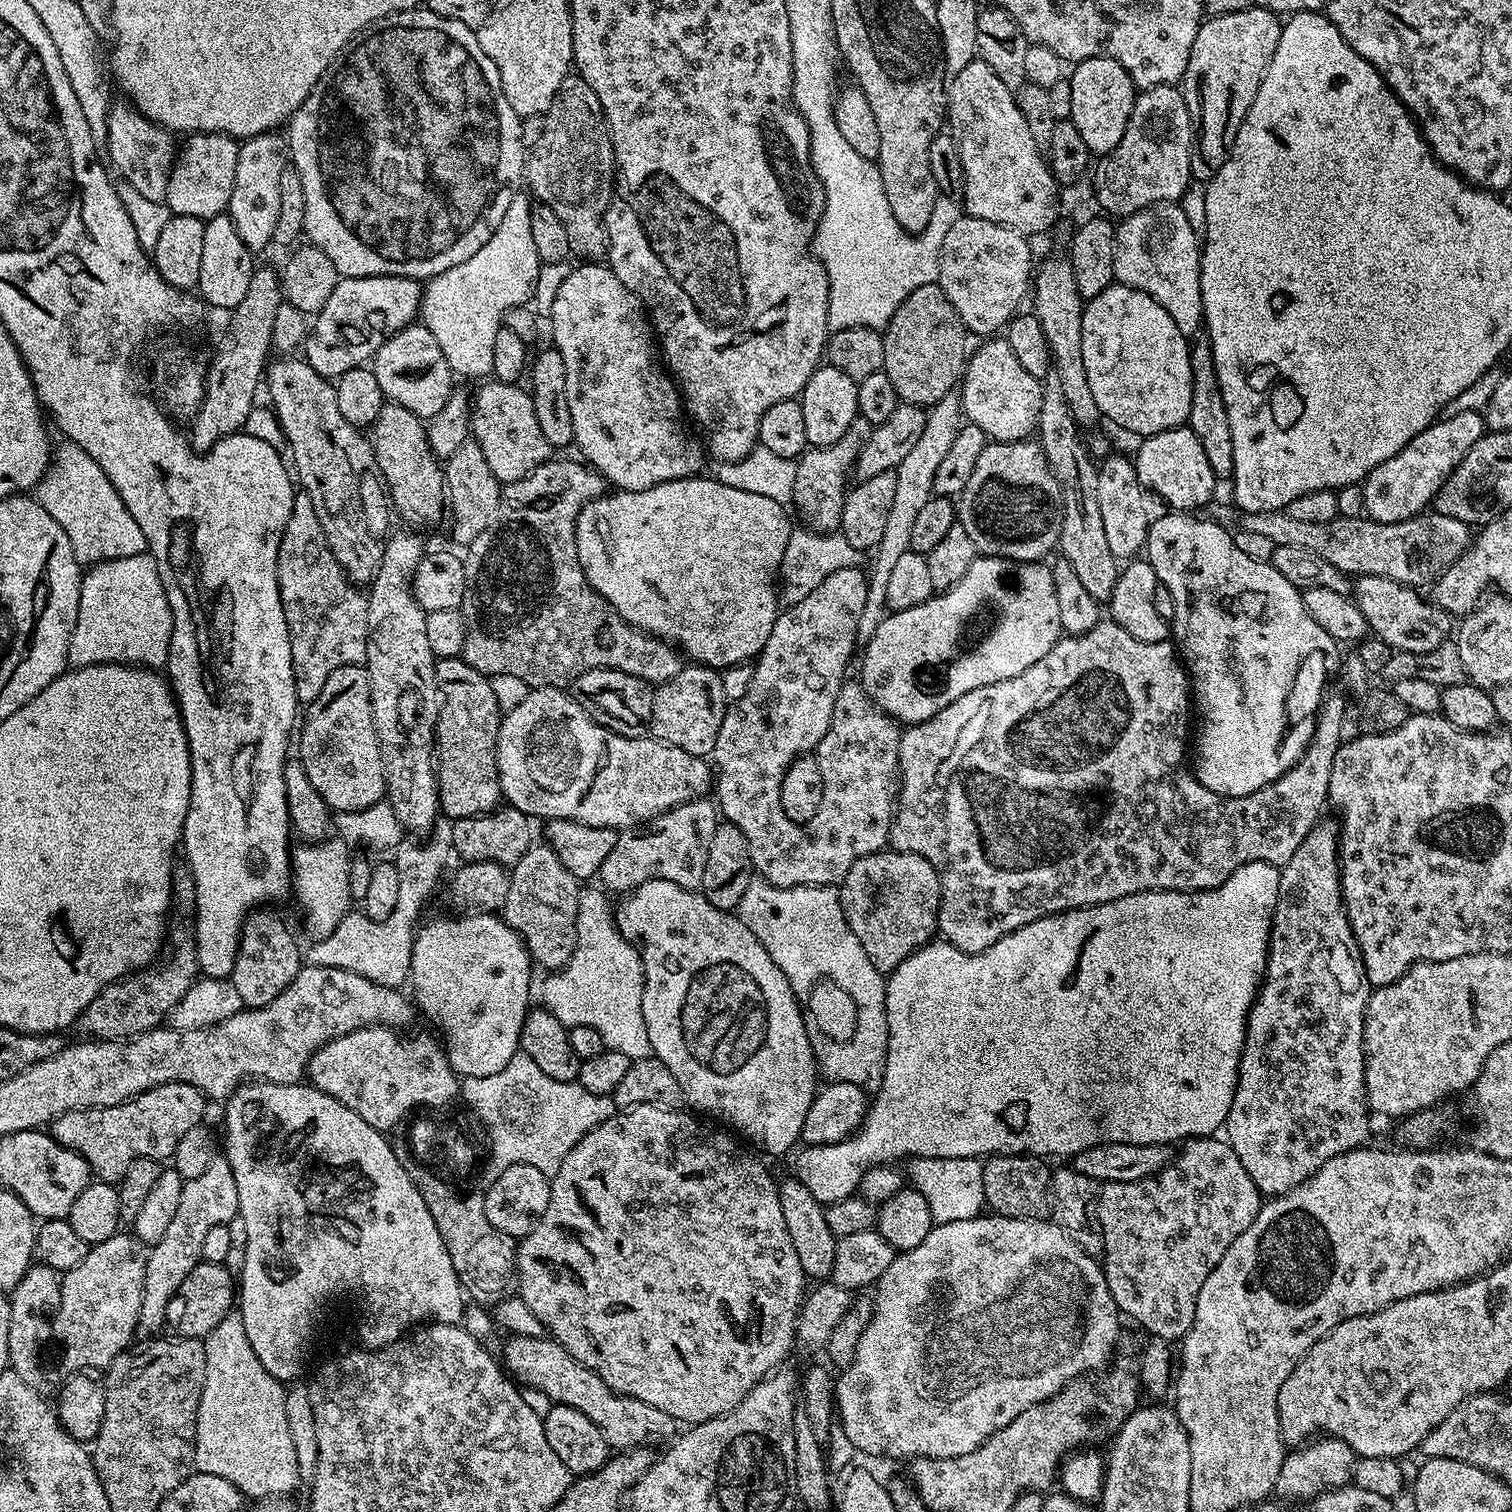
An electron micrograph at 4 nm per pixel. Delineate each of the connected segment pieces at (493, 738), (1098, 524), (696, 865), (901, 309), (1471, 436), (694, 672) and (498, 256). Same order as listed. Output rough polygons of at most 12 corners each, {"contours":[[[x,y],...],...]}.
{"contours":[[[437,659],[440,811],[502,800],[491,679]],[[1060,387],[1038,443],[1060,483],[1058,552],[1107,602],[1118,561],[1098,510],[1098,464]],[[701,798],[623,829],[598,873],[699,889],[717,805]],[[939,283],[912,291],[883,338],[903,403],[953,391],[969,337]],[[1437,419],[1365,476],[1367,519],[1421,515],[1486,435]],[[685,666],[653,691],[651,735],[711,757],[720,672]],[[533,201],[433,276],[422,323],[457,377],[491,373],[504,313],[533,299]]]}

